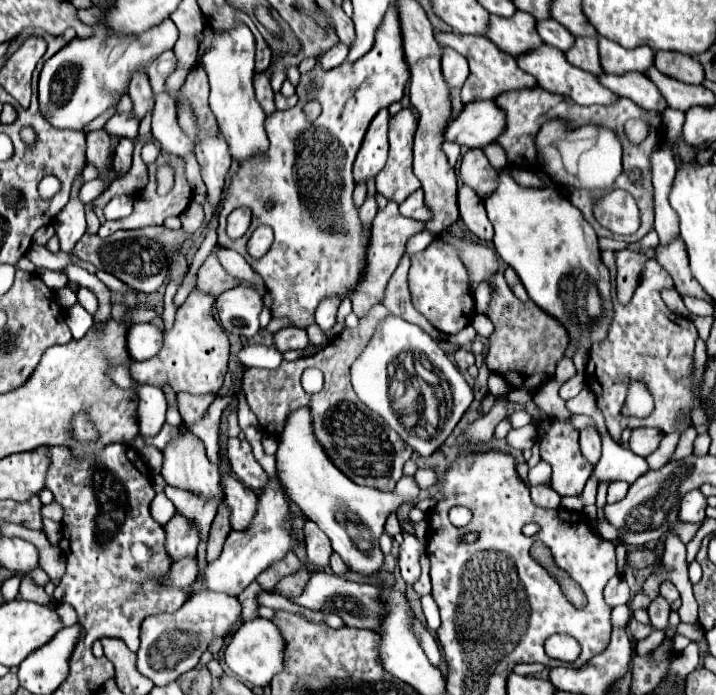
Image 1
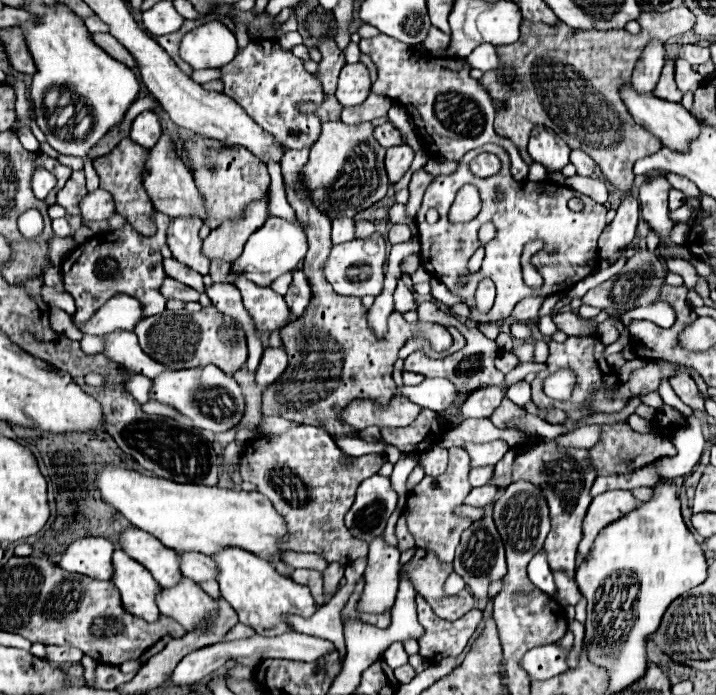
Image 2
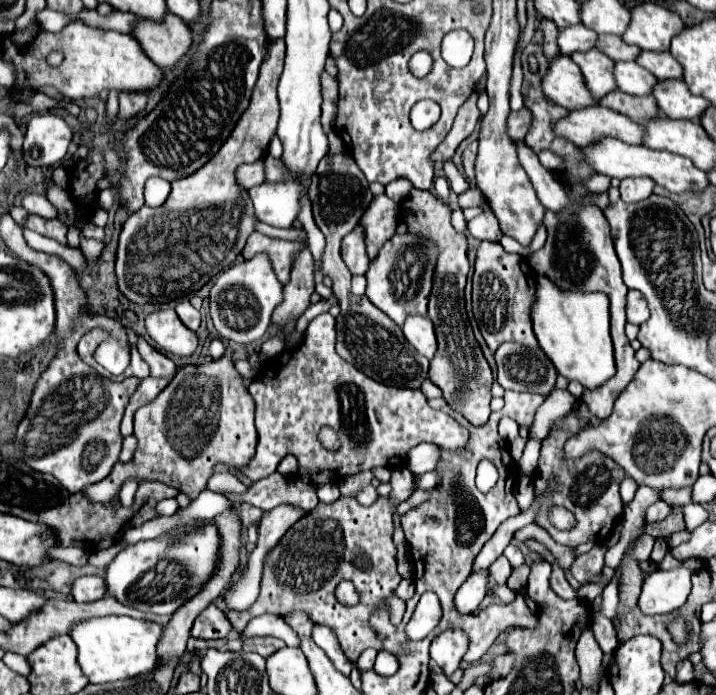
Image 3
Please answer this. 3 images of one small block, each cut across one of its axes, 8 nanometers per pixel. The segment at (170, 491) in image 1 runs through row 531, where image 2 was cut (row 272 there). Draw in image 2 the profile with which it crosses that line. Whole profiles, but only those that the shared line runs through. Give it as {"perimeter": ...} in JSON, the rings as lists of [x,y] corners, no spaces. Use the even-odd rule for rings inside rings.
{"perimeter":[[[174,218],[168,230],[168,248],[178,262],[206,276],[210,262],[200,254],[202,240],[198,236],[198,230],[202,224],[204,222],[198,218]]]}

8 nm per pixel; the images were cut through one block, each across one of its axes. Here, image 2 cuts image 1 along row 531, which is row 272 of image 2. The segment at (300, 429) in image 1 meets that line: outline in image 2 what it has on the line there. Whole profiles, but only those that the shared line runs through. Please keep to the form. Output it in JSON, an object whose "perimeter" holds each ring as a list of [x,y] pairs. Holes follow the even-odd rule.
{"perimeter":[[[376,232],[364,240],[350,240],[344,244],[332,246],[328,260],[324,262],[324,278],[332,284],[332,288],[342,296],[378,296],[384,286],[384,262],[386,262],[386,250],[384,250],[384,238]]]}

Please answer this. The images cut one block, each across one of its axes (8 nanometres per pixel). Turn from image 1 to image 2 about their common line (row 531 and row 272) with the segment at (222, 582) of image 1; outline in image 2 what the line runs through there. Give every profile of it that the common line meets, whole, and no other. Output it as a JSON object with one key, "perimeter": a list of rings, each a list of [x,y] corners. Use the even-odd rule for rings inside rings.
{"perimeter":[[[268,218],[262,228],[258,228],[246,242],[242,256],[232,264],[232,274],[242,272],[246,278],[260,286],[270,286],[280,274],[296,270],[298,262],[304,260],[308,250],[306,226],[300,220],[288,222],[284,218]]]}

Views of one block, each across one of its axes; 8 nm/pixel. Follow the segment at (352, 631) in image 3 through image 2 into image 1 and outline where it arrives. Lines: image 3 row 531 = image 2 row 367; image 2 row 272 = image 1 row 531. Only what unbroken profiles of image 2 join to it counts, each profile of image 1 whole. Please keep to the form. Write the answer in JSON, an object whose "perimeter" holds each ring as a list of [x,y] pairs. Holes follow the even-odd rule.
{"perimeter":[[[306,522],[304,528],[306,534],[306,560],[312,566],[318,568],[326,568],[330,564],[330,556],[332,556],[332,546],[328,536],[314,524],[314,522]]]}

